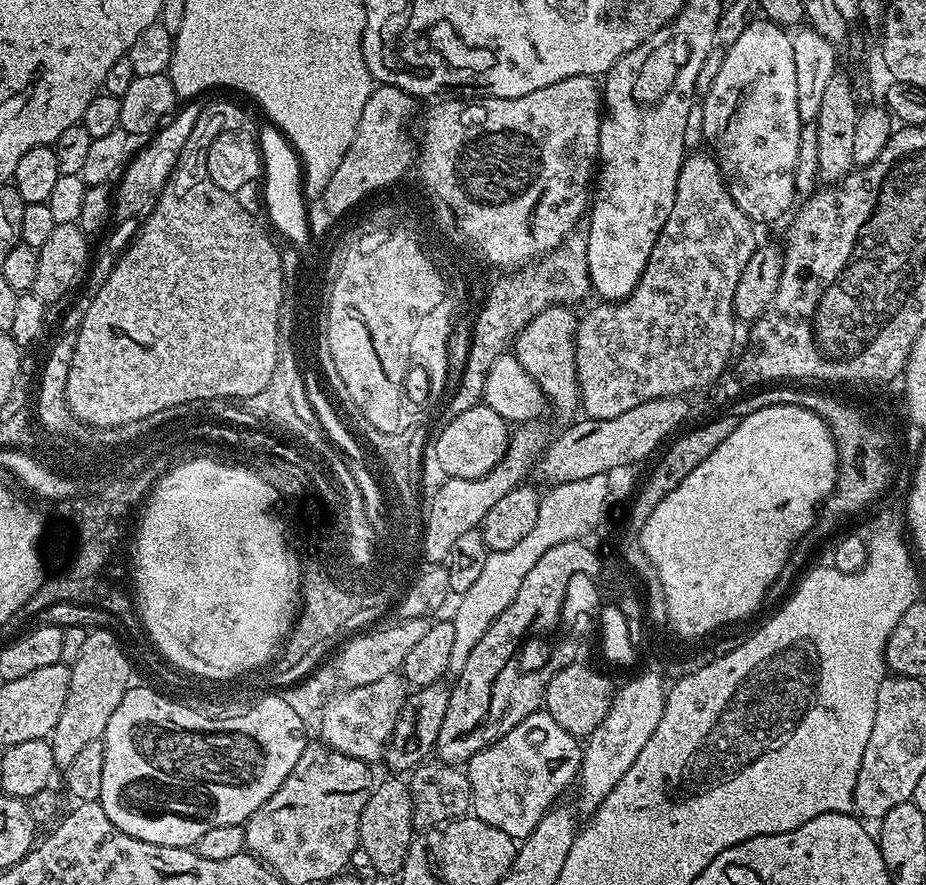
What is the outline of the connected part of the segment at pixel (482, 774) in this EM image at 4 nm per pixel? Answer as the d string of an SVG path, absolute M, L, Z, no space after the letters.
M543 710L528 713L522 718L522 722L518 722L515 726L505 734L499 736L498 739L490 746L486 746L482 750L478 750L466 762L466 771L468 773L468 781L470 782L470 790L472 791L472 806L471 811L482 822L486 822L490 826L498 826L498 830L502 830L502 834L510 834L513 840L517 842L524 841L525 838L534 830L538 822L541 822L544 815L546 815L553 805L561 798L560 795L567 790L568 787L573 787L574 781L577 779L580 771L580 757L582 755L582 744L577 737L571 736L566 730L562 730L562 726L558 726L558 722L554 722L554 718L550 718L550 714Z

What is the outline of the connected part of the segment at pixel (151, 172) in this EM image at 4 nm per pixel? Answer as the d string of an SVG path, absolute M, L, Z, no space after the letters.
M199 103L185 104L188 105L185 107L183 105L164 125L161 125L145 143L147 145L137 155L135 153L125 165L113 195L113 211L119 219L143 218L152 212L157 204L166 182L173 174L182 149L186 146L186 141L190 138L195 123L198 122L198 116L201 114L202 106Z

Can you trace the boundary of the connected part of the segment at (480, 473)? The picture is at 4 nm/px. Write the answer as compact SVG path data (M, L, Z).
M486 403L470 406L462 414L451 417L449 424L436 436L436 460L448 478L482 478L502 462L508 449L510 424Z

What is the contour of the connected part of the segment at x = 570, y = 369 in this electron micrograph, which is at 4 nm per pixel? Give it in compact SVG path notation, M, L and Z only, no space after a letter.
M554 304L551 308L542 310L537 316L516 333L514 353L534 382L541 387L544 395L550 401L551 407L560 412L568 412L571 408L579 409L580 387L576 373L576 326L578 316L571 307Z

